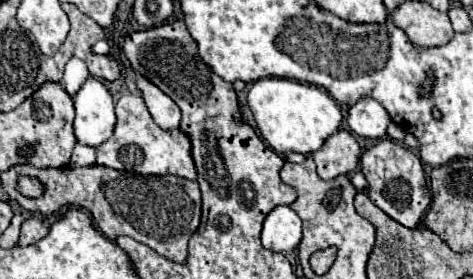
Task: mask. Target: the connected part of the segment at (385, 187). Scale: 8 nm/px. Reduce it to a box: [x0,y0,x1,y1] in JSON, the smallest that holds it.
[361,138,431,228]

